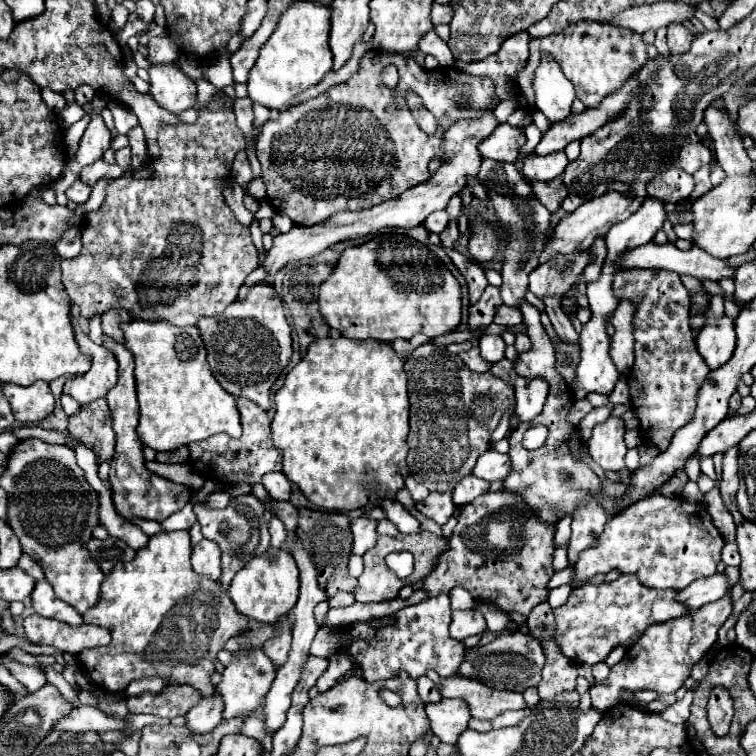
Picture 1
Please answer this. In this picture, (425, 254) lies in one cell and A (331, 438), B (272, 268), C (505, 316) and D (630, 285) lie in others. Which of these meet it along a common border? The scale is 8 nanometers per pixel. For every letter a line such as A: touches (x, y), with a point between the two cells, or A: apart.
A: touches (364, 339)
B: touches (385, 233)
C: apart
D: apart

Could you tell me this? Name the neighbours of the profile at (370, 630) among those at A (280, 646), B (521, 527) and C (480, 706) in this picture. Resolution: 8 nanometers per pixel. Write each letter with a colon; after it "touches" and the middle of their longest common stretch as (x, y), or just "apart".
A: apart
B: touches (438, 595)
C: touches (447, 676)

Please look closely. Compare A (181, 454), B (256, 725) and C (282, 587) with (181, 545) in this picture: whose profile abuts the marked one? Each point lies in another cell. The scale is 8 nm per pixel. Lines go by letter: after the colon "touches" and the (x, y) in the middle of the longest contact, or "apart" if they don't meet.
A: apart
B: apart
C: touches (236, 608)

